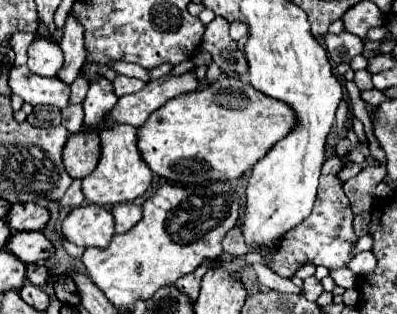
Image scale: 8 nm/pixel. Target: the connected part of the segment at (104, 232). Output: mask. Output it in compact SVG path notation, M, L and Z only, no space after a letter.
M84 204L62 220L62 234L76 246L104 248L114 236L114 218L98 204Z

